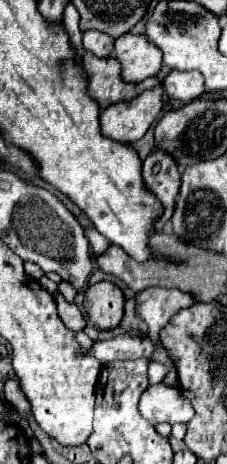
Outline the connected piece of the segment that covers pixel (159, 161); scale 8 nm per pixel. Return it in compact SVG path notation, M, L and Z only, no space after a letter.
M160 148L152 150L144 160L144 182L148 184L148 190L164 204L164 216L156 222L156 232L162 232L164 222L172 216L174 198L180 188L180 174L174 158Z

